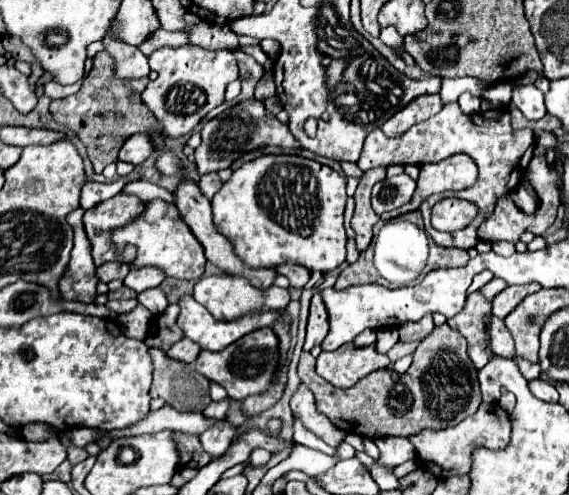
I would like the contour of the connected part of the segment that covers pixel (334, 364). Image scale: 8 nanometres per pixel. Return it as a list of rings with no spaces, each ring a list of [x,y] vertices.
[[[345,344],[335,352],[321,352],[317,358],[317,374],[337,388],[351,388],[357,380],[365,378],[369,372],[385,366],[389,366],[389,358],[385,354],[377,354],[375,346],[357,348],[355,344]]]

